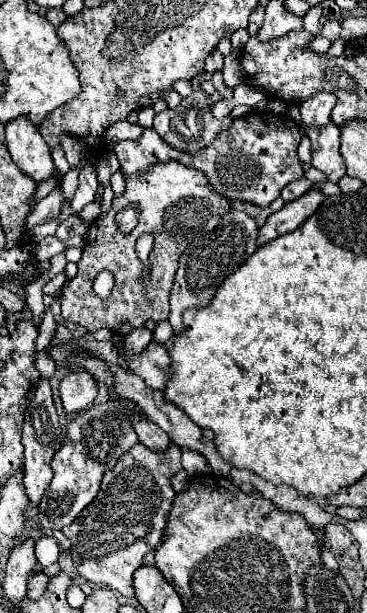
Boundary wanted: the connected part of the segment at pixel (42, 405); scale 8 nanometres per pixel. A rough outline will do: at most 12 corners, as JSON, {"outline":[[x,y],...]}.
{"outline":[[39,378],[23,418],[25,490],[39,506],[63,428]]}

